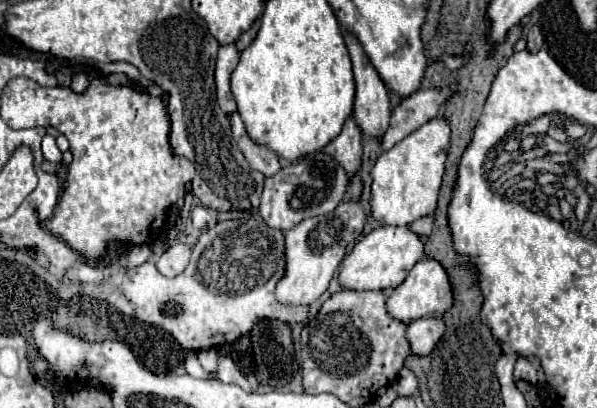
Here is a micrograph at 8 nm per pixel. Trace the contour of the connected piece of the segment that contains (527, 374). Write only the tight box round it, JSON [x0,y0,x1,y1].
[514,358,536,384]

